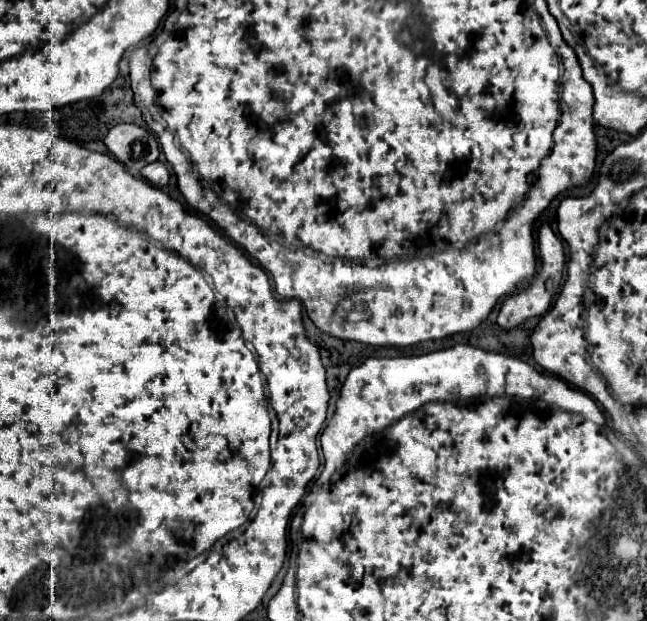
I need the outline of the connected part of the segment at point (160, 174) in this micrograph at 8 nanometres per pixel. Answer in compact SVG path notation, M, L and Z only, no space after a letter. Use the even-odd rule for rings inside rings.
M155 161L155 163L145 165L145 167L141 169L141 175L143 175L151 185L155 185L155 187L163 187L163 185L167 185L167 181L169 181L169 171L167 171L167 167L165 167L161 161Z

